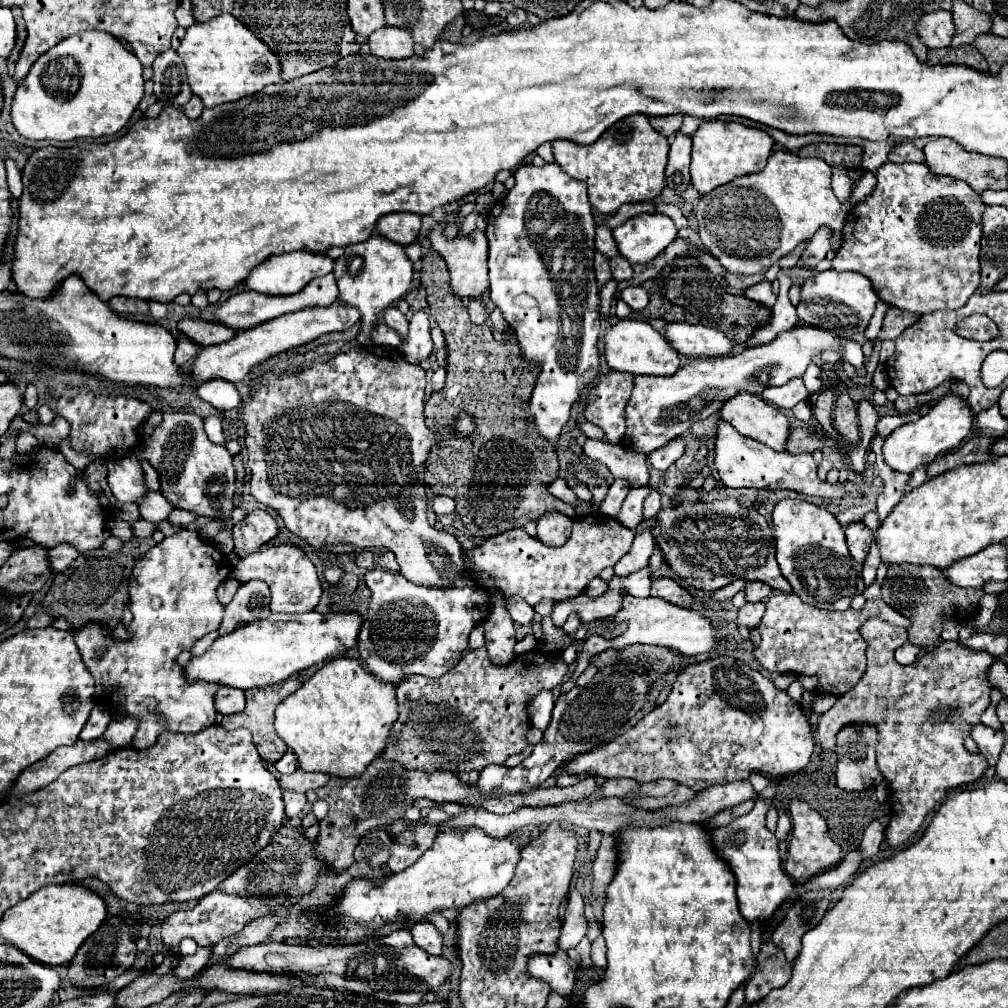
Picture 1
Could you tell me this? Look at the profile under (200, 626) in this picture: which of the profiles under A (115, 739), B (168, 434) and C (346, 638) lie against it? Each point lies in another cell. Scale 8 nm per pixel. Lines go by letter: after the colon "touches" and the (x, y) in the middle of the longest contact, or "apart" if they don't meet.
A: touches (136, 729)
B: touches (218, 549)
C: touches (197, 680)

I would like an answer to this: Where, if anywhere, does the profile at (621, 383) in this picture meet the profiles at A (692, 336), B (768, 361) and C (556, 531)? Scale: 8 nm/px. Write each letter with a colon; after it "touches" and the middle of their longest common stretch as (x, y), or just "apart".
A: apart
B: touches (625, 414)
C: apart

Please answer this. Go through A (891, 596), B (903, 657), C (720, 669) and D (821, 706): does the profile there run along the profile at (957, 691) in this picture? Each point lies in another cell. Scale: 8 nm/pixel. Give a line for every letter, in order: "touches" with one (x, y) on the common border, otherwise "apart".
A: touches (938, 644)
B: touches (902, 663)
C: touches (815, 735)
D: touches (831, 706)

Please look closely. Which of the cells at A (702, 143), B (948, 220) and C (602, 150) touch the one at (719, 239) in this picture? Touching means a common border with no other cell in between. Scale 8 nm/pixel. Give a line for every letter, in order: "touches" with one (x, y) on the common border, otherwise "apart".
A: touches (739, 175)
B: touches (845, 221)
C: apart

